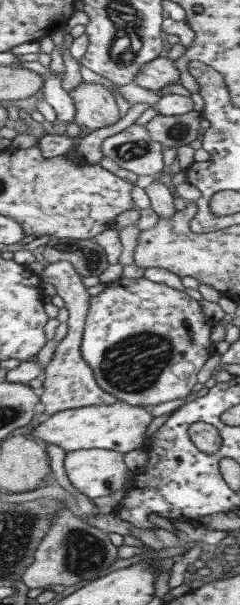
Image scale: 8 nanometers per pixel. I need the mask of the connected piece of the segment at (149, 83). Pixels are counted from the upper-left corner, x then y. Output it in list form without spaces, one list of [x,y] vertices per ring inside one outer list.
[[[157,58],[141,68],[133,83],[141,88],[157,92],[173,84],[181,84],[181,73],[169,58]]]

